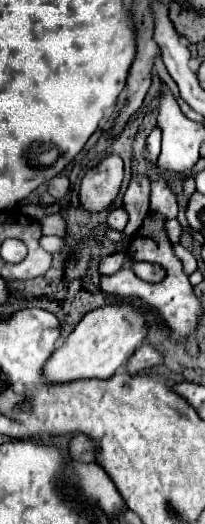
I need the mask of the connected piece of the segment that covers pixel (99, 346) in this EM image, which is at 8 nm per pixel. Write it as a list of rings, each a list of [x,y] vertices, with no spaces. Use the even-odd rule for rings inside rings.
[[[108,304],[88,312],[66,342],[50,356],[44,366],[48,382],[72,382],[80,378],[110,378],[128,362],[128,358],[144,344],[148,334],[148,322],[132,304]]]

